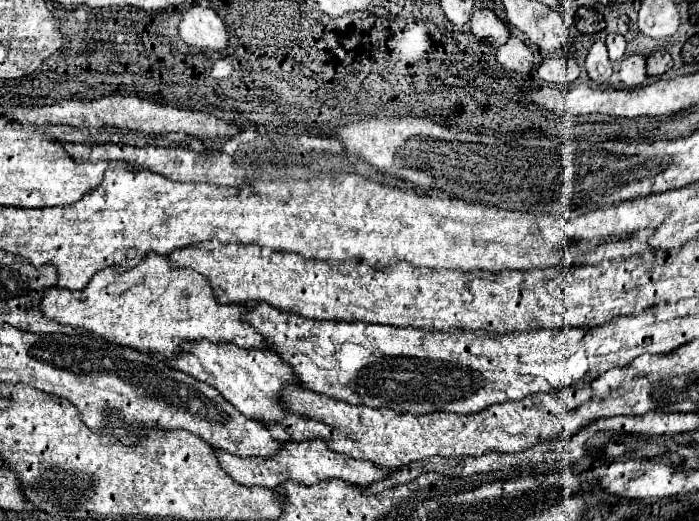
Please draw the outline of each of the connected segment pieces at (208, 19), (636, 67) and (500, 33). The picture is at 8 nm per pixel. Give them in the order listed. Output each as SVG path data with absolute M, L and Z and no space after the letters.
M194 6L180 20L180 36L186 44L208 50L224 50L228 46L226 26L212 8Z
M628 56L618 72L620 80L628 86L628 88L638 88L644 84L646 80L646 56Z
M490 10L474 12L474 16L470 20L470 26L472 26L472 34L476 36L476 40L492 44L496 48L506 44L506 40L510 38L508 26L504 26L504 22L500 22L496 18L496 14L492 14Z

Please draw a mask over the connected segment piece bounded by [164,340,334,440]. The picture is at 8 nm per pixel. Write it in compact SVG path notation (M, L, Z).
M196 340L196 342L184 342L178 346L178 354L174 358L164 358L170 368L180 370L184 374L194 376L200 382L206 382L238 410L246 418L262 420L262 422L274 422L278 420L280 424L286 426L290 432L292 440L310 440L310 438L330 438L334 436L334 430L322 422L314 422L308 418L294 416L290 412L284 412L278 396L284 384L298 384L298 380L290 374L290 368L274 356L272 350L266 348L240 348L236 344L218 344L218 342L208 342L208 340Z

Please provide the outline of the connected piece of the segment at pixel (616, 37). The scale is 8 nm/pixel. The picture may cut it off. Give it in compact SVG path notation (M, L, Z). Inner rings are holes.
M608 34L608 38L606 38L606 46L608 46L610 60L612 60L612 62L618 62L618 60L624 56L626 40L624 40L624 36L620 36L620 34Z

